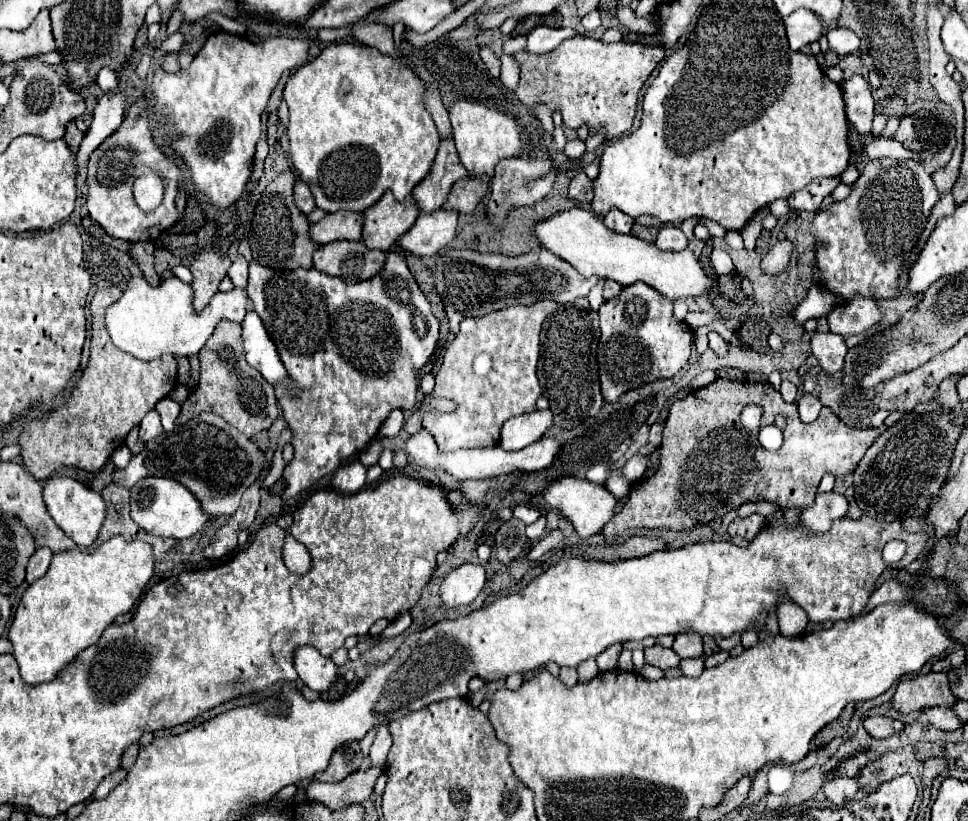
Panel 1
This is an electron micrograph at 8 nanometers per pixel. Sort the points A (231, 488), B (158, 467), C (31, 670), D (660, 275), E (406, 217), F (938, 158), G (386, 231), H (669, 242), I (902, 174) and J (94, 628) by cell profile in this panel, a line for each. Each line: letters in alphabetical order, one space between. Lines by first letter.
A B
C J
D
E G
F
H
I

